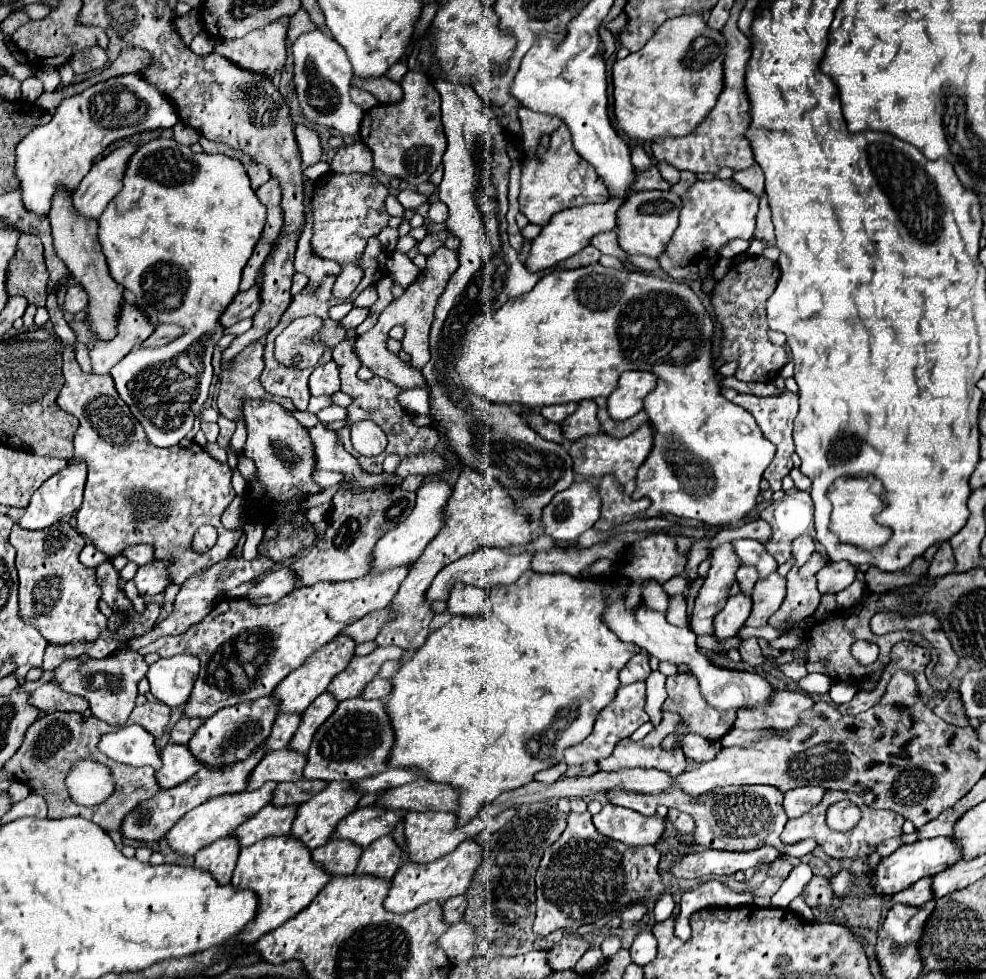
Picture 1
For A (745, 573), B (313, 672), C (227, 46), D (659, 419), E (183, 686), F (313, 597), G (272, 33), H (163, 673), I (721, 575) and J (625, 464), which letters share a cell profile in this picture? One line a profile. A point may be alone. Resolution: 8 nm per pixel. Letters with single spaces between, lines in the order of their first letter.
A
B
C G
D
E H
F
I
J

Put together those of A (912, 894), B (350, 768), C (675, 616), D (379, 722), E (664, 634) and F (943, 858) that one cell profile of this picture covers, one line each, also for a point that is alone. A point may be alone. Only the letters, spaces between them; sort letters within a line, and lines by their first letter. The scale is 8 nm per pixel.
A
B D
C
E
F

